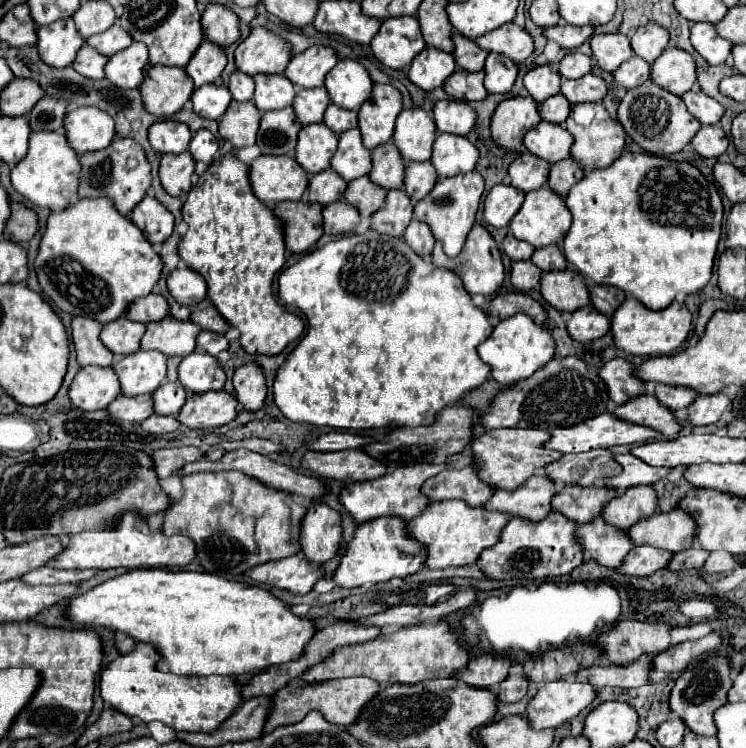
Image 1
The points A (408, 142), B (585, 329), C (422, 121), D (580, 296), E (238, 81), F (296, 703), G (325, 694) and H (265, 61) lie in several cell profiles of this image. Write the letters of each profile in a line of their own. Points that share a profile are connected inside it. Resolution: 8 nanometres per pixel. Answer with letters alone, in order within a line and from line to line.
A C
B
D
E
F G
H

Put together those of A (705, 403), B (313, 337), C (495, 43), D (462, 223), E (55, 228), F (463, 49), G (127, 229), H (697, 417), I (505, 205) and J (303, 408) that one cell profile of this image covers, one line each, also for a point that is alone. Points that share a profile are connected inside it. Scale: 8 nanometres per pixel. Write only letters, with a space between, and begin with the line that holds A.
A H
B J
C
D
E G
F
I

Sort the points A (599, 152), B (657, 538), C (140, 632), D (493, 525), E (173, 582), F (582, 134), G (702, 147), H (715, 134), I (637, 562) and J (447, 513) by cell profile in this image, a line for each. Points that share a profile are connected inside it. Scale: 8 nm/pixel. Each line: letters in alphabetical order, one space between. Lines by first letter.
A F
B
C E
D J
G H
I

